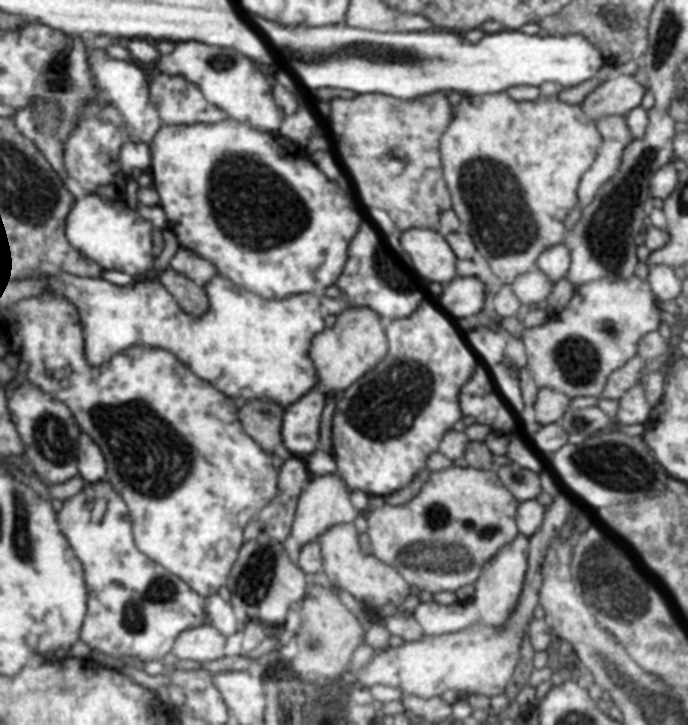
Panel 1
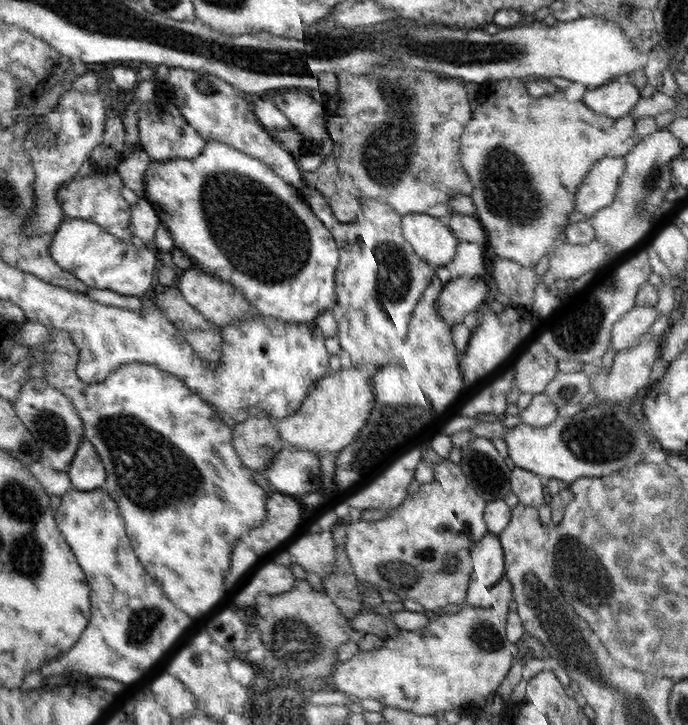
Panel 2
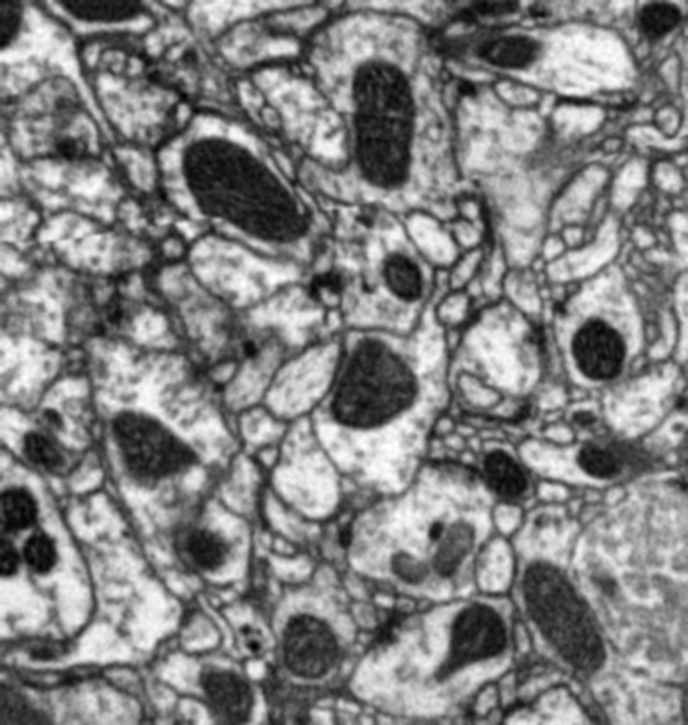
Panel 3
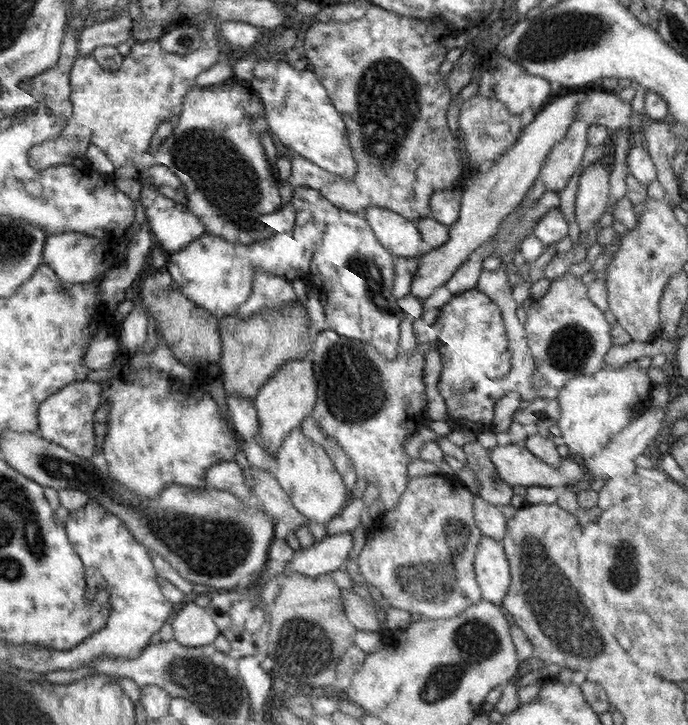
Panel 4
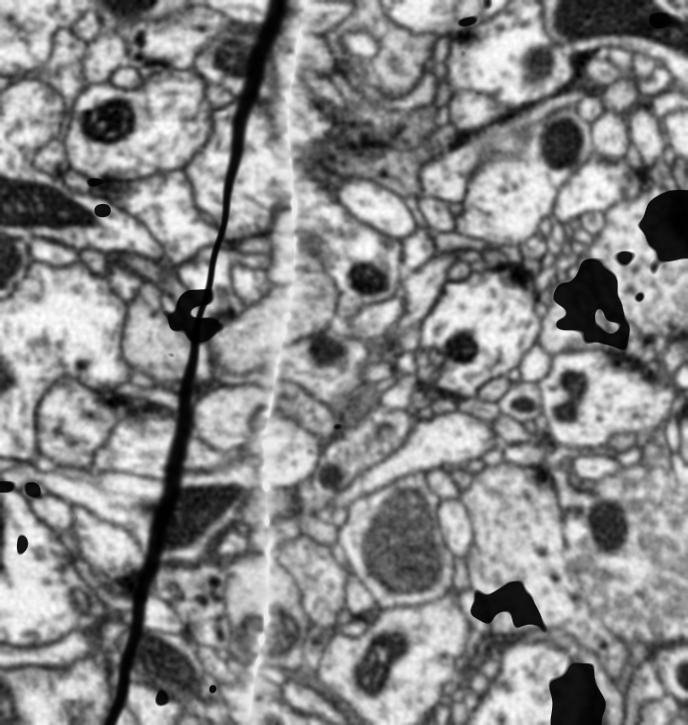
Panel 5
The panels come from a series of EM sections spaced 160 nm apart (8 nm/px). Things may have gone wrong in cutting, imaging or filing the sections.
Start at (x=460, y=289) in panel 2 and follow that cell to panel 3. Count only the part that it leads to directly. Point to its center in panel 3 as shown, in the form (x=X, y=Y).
(x=454, y=311)

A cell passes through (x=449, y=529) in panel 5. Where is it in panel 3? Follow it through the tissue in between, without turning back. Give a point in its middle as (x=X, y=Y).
(x=497, y=564)

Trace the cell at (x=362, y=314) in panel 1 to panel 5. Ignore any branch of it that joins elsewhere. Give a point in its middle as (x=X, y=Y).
(x=223, y=413)

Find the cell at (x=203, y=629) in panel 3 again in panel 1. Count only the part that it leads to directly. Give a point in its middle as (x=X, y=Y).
(x=204, y=643)

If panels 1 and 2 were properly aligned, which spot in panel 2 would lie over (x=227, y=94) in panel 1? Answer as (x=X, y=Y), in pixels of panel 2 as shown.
(x=216, y=126)

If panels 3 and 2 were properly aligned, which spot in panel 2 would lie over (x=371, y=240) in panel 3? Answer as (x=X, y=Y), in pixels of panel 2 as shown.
(x=362, y=262)

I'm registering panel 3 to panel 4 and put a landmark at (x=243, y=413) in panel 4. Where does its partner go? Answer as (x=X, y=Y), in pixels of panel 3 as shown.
(x=240, y=407)

